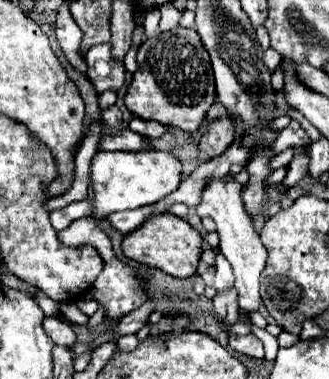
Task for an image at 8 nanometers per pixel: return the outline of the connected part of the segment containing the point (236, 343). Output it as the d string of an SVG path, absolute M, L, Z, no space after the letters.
M229 335L229 345L233 351L253 357L253 359L263 359L265 351L263 351L263 343L253 335Z

